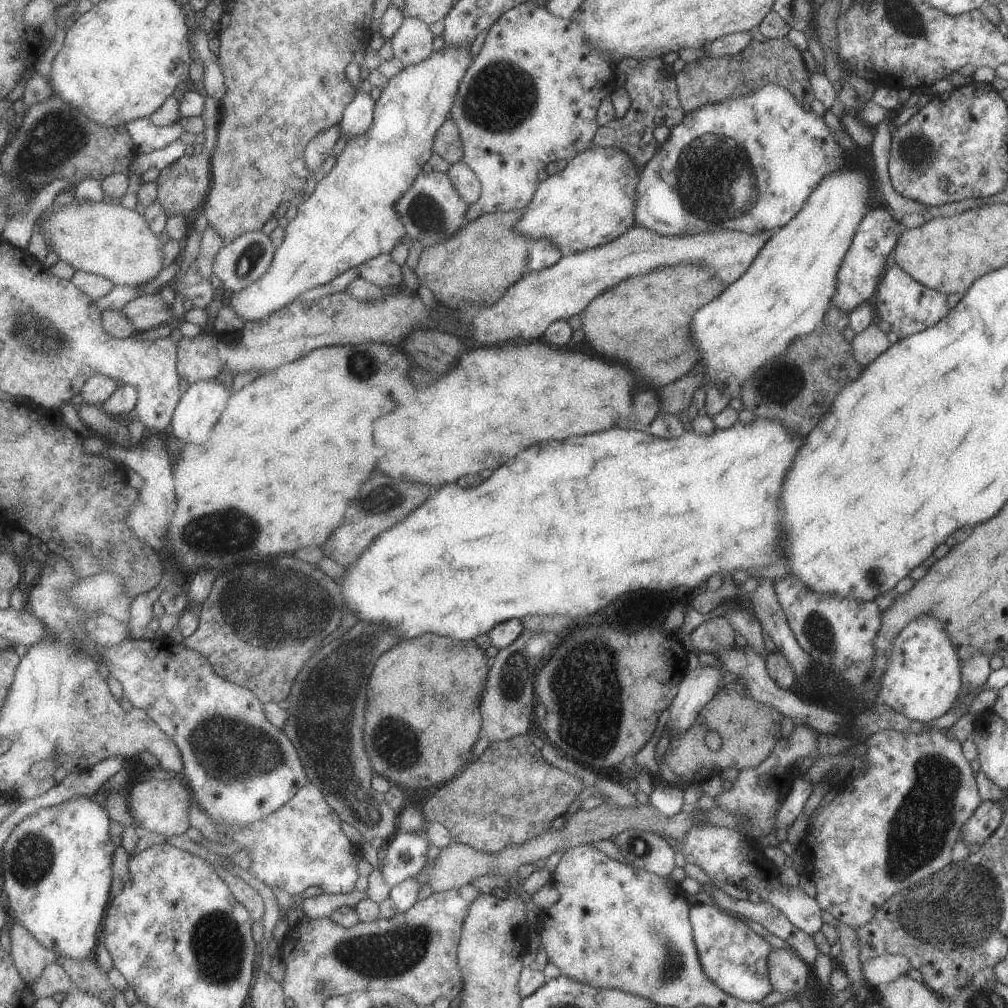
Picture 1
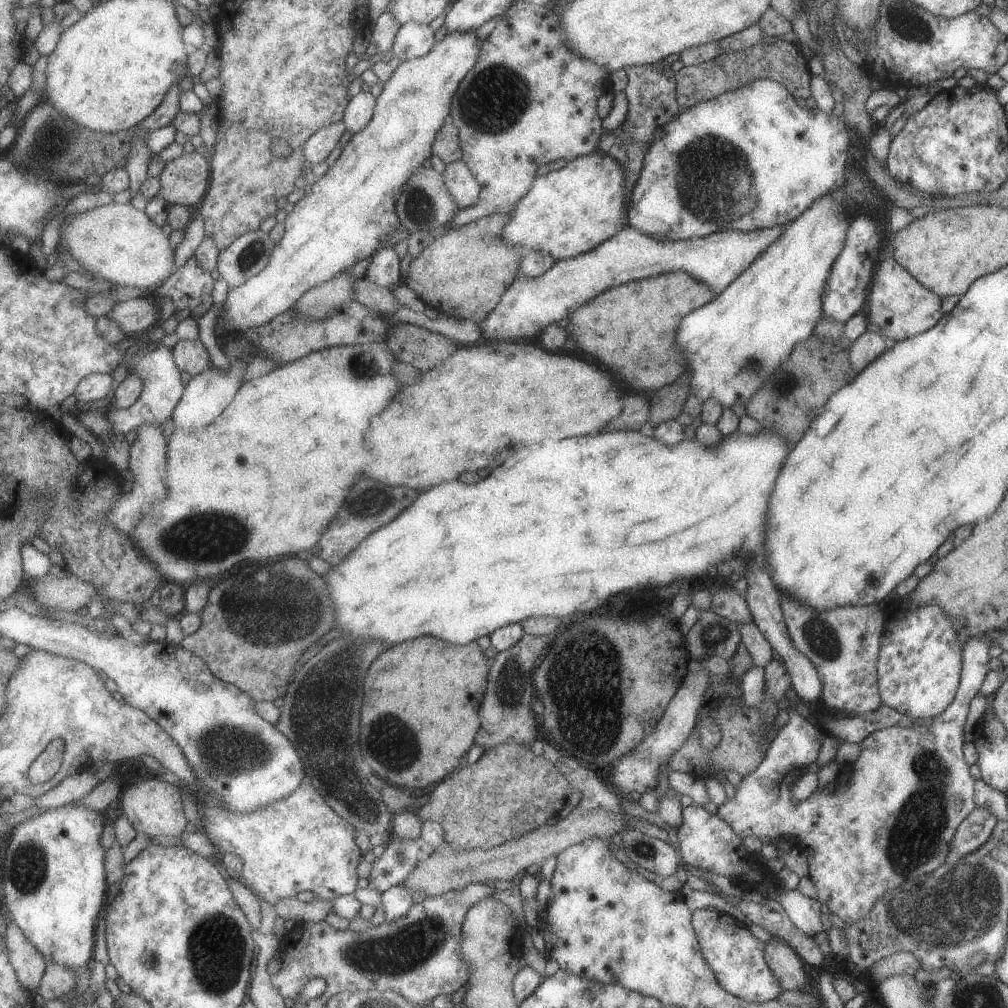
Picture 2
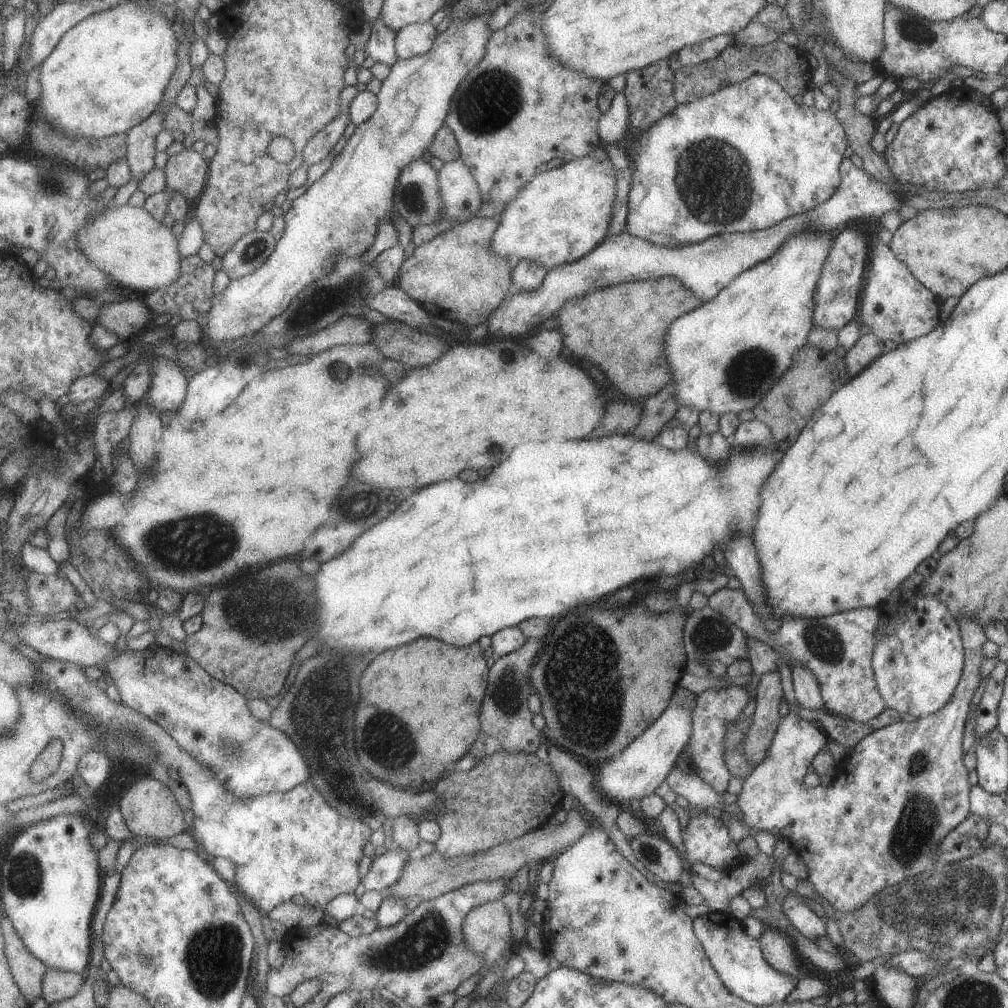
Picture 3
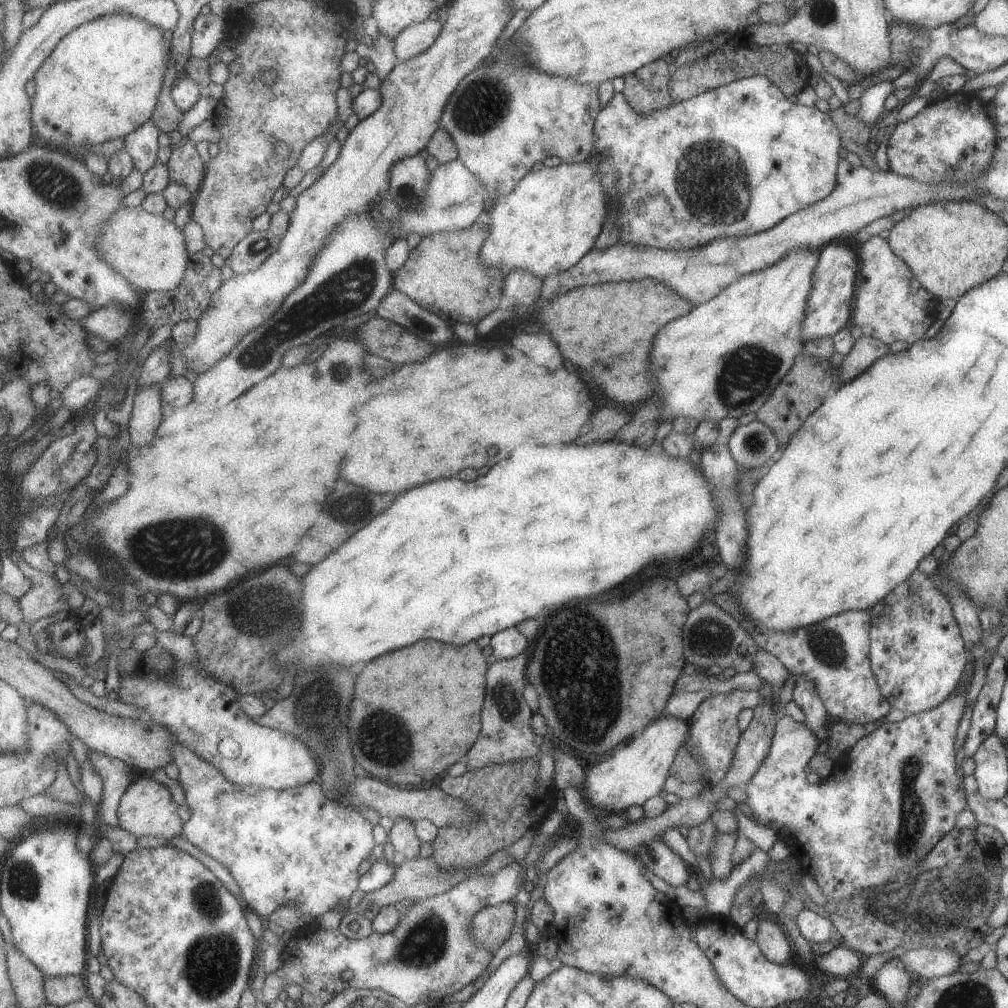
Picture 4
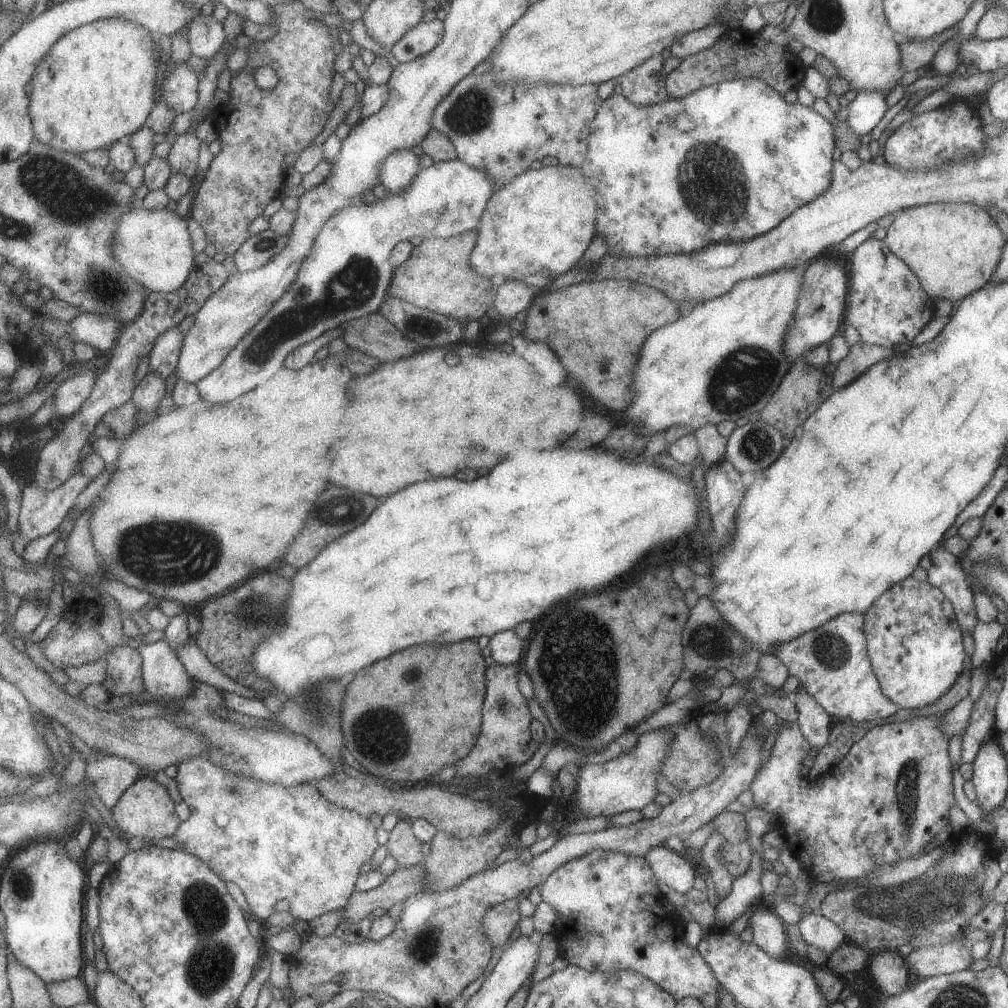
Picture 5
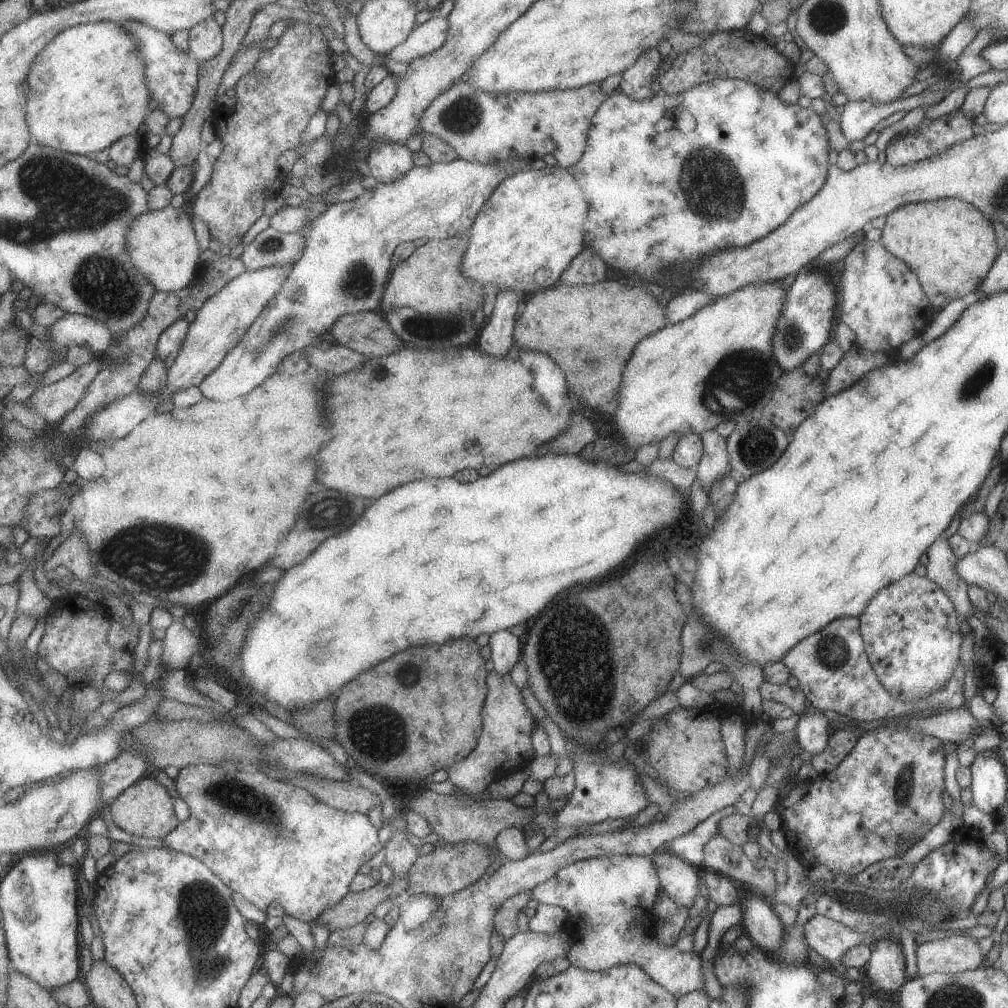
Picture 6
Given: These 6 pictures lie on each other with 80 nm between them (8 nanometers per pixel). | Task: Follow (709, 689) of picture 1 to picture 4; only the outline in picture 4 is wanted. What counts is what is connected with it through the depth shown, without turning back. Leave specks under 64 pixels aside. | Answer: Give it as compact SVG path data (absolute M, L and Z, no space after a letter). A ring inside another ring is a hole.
M661 716L650 722L610 758L591 766L584 778L581 794L591 806L607 808L611 813L622 814L629 806L640 805L652 796L659 795L670 774L677 749L688 738L689 720L674 716Z

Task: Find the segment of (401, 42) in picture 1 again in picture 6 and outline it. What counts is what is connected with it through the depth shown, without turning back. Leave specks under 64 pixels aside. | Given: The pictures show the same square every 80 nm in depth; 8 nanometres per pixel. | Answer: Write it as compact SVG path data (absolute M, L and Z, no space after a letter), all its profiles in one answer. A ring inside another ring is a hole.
M439 16L419 24L405 42L390 52L387 56L388 60L409 64L411 61L439 50L448 39L449 27L448 18Z

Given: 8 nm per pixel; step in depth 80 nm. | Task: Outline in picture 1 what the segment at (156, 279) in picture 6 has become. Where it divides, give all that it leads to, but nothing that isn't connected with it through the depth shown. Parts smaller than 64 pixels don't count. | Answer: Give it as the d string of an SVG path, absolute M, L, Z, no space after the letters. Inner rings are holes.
M72 200L42 221L45 242L60 260L77 270L106 276L116 285L144 285L163 270L163 242L141 215L122 203Z

